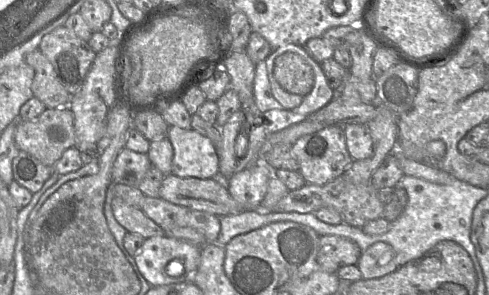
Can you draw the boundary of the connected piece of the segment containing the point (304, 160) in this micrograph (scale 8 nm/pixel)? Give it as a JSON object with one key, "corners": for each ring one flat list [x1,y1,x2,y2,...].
{"corners":[[340,124,326,125,317,132,301,136,292,144,292,153,305,182,316,185,342,175,353,161]]}

